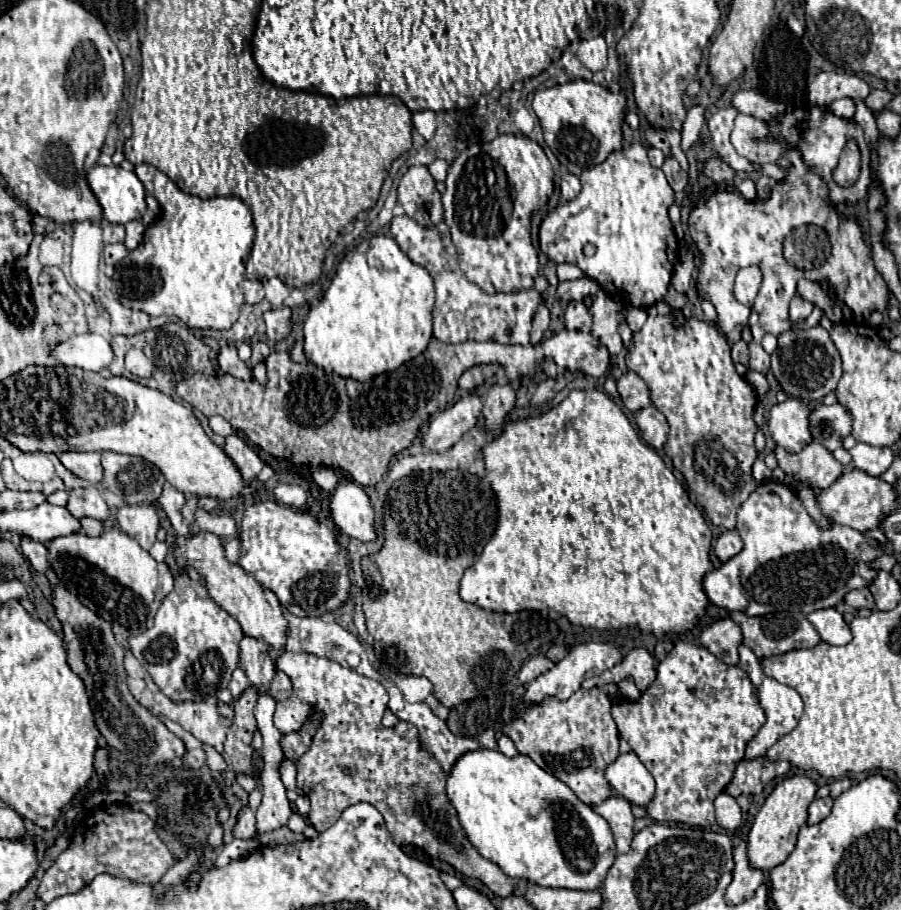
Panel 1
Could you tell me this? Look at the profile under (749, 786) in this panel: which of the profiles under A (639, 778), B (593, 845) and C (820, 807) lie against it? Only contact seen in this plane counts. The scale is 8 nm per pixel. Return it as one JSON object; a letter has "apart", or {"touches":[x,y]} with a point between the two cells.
{"A":"apart","B":"apart","C":"apart"}

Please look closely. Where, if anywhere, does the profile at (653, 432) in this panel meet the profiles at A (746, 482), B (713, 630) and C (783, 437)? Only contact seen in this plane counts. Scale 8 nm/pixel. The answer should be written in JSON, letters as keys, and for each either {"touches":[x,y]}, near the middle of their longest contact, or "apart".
{"A":{"touches":[666,422]},"B":"apart","C":"apart"}

